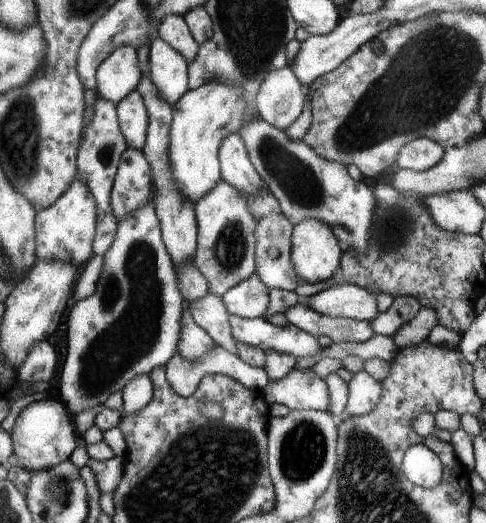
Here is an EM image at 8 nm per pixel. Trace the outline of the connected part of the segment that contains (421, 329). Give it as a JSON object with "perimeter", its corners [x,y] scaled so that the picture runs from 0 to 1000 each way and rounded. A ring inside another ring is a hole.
{"perimeter":[[[866,585],[866,593],[854,600],[854,608],[846,608],[837,620],[829,620],[805,646],[813,650],[821,669],[842,665],[842,662],[858,662],[862,654],[879,650],[883,635],[899,620],[903,620],[903,597],[895,589]]]}

